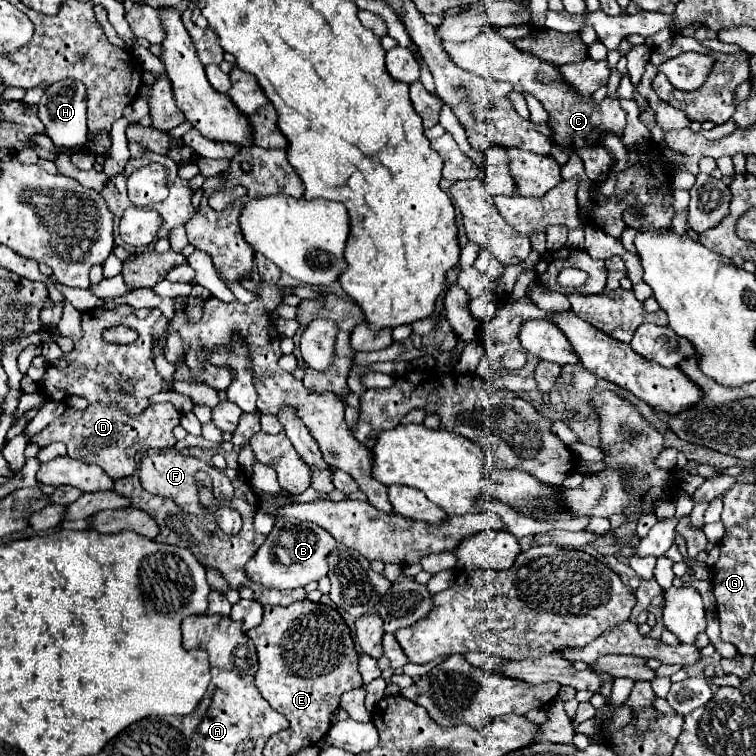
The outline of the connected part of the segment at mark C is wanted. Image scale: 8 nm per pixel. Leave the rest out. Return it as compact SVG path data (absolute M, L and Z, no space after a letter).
M484 31L472 41L464 41L464 43L442 41L442 45L446 53L452 57L452 61L460 65L464 71L476 73L480 77L490 77L496 81L508 81L520 91L532 93L544 105L548 113L548 127L552 131L552 141L560 149L578 151L584 147L592 147L600 143L608 131L622 139L626 127L626 113L620 107L620 99L606 97L596 107L594 97L588 99L580 97L580 93L576 93L576 89L572 89L572 85L564 81L558 65L532 57L532 53L524 53L522 49L514 47L512 41L504 39L500 33Z

